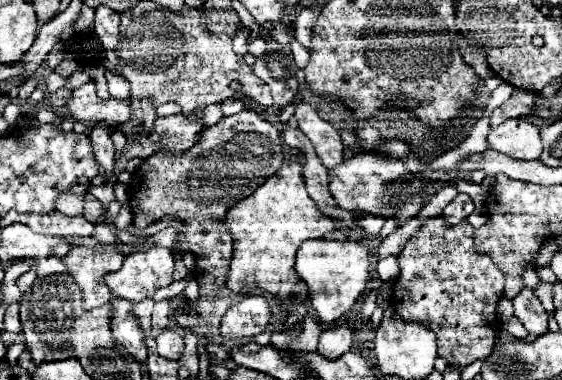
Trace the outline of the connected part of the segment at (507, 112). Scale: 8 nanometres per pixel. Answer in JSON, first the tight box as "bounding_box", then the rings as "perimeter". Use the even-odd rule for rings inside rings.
{"bounding_box":[490,90,534,126],"perimeter":[[[514,90],[514,94],[510,96],[508,102],[504,102],[502,106],[498,106],[492,114],[490,114],[490,124],[492,126],[498,126],[502,124],[504,120],[508,118],[522,118],[522,116],[528,116],[530,110],[534,106],[534,94],[532,92],[526,92],[526,90]]]}

